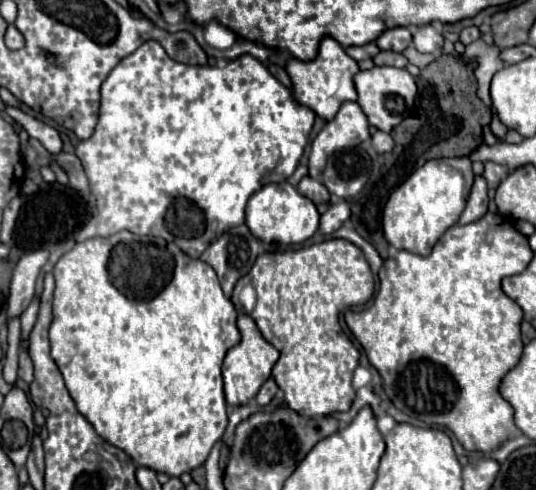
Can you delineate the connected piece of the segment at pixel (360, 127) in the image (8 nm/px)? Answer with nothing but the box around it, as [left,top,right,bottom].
[309,102,371,178]

